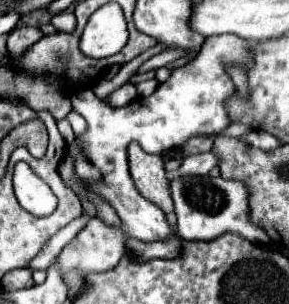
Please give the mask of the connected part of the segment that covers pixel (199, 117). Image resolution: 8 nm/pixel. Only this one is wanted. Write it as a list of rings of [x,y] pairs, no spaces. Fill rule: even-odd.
[[[236,35],[208,37],[192,63],[172,69],[170,79],[162,83],[150,97],[138,97],[124,107],[106,105],[90,89],[80,89],[70,95],[74,111],[80,113],[88,123],[88,129],[78,135],[76,141],[84,143],[84,153],[90,159],[90,165],[100,171],[98,181],[84,179],[84,183],[88,191],[94,191],[94,195],[100,195],[108,205],[112,205],[128,237],[138,241],[160,241],[172,237],[172,229],[164,213],[154,203],[144,199],[132,183],[126,155],[128,143],[136,141],[147,153],[162,154],[166,149],[184,145],[192,135],[212,135],[226,129],[230,119],[224,101],[234,93],[236,87],[224,65],[238,63],[246,67],[250,61],[248,51],[252,47],[254,43]]]

